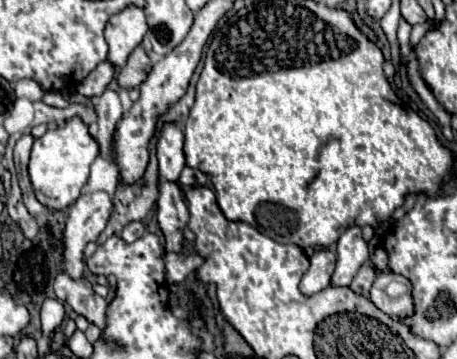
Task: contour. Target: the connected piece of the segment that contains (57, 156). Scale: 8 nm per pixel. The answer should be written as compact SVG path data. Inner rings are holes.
M72 118L64 126L48 130L42 138L36 138L32 146L28 174L38 202L50 210L64 210L72 202L76 202L82 186L88 180L90 166L96 156L98 142L90 136L88 126L80 118Z

